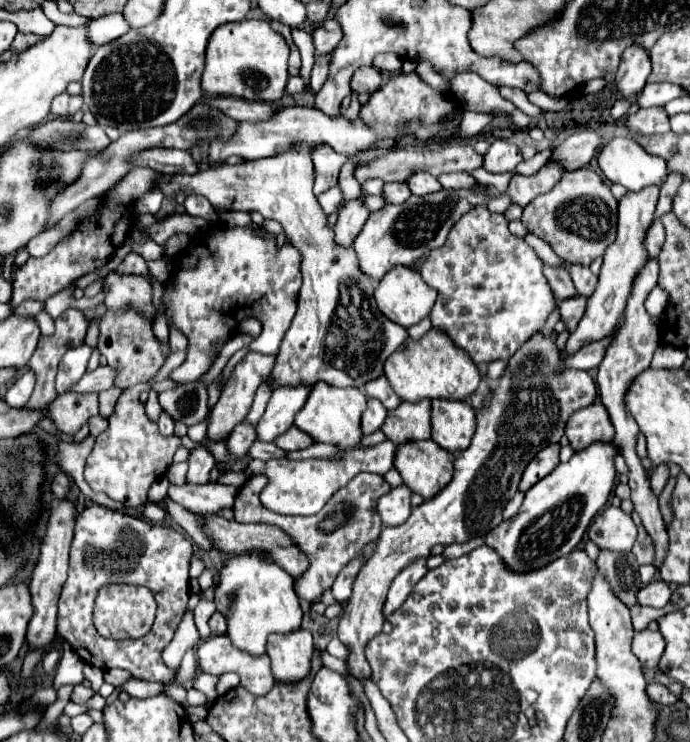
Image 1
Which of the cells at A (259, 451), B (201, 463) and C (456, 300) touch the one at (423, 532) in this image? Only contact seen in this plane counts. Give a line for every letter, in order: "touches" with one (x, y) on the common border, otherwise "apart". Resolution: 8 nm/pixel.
A: apart
B: apart
C: touches (523, 343)

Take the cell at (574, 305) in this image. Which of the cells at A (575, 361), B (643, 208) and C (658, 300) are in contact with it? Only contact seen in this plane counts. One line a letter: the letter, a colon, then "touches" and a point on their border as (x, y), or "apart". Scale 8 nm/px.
A: apart
B: touches (582, 315)
C: apart

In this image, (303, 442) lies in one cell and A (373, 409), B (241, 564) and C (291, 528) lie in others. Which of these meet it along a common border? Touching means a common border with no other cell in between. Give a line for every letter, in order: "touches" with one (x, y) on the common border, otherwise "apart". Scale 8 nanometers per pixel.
A: apart
B: apart
C: apart

